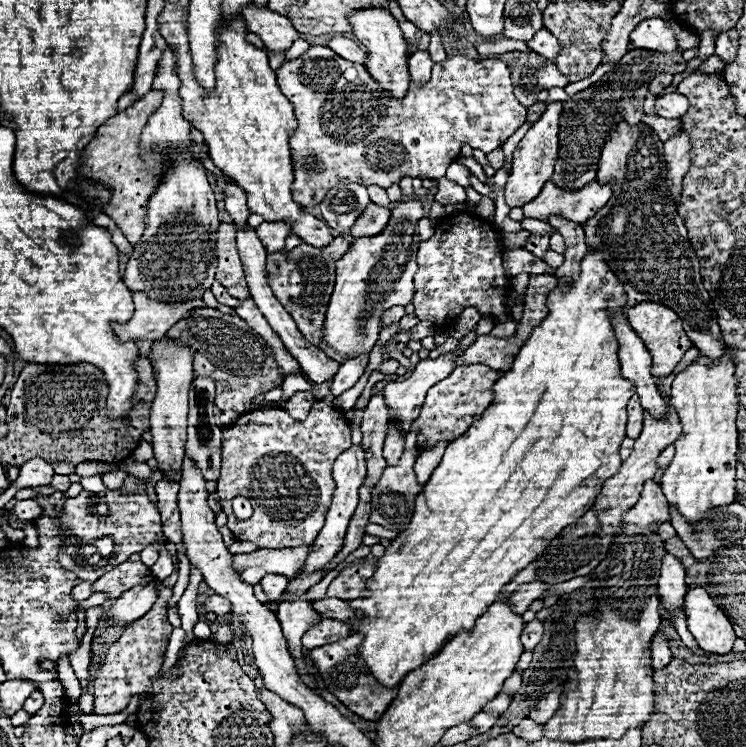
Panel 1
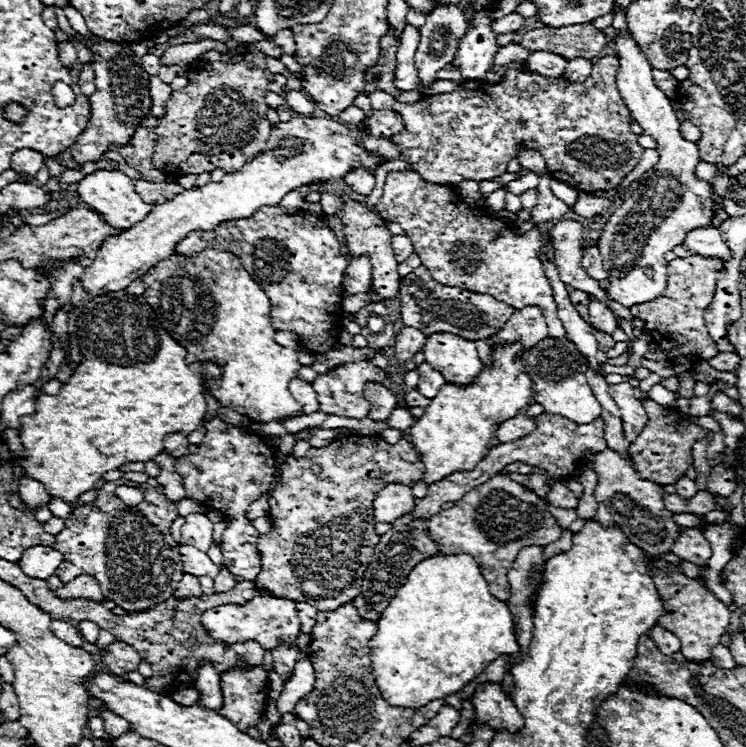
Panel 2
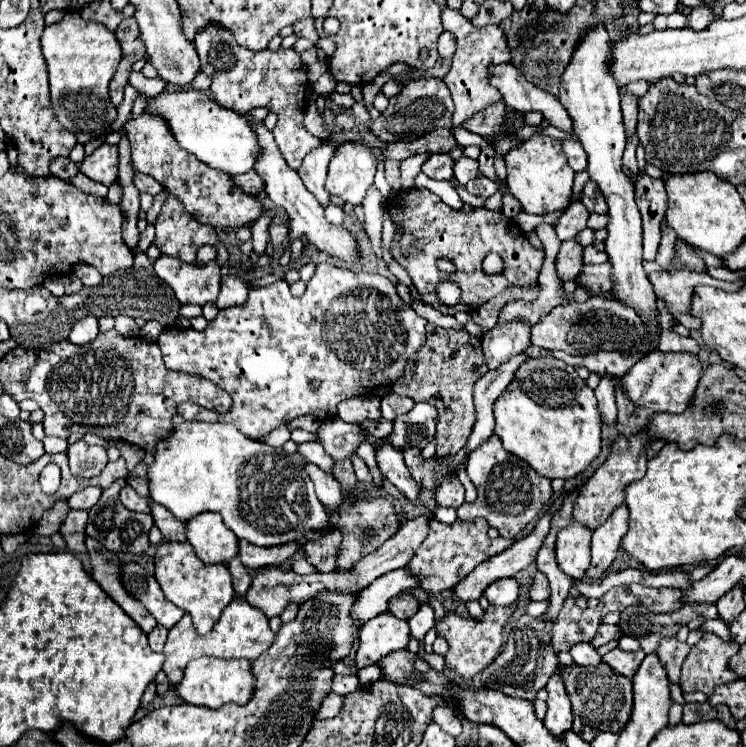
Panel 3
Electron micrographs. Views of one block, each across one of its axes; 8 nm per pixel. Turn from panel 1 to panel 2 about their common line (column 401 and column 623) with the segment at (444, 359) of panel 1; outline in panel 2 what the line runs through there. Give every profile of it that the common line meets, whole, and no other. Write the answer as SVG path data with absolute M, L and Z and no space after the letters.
M628 382L622 384L612 384L610 386L610 396L612 400L616 400L620 414L622 414L622 428L624 428L624 436L628 442L634 442L636 436L644 430L644 426L648 424L648 416L646 410L642 406L640 400L636 400L634 396L634 388Z

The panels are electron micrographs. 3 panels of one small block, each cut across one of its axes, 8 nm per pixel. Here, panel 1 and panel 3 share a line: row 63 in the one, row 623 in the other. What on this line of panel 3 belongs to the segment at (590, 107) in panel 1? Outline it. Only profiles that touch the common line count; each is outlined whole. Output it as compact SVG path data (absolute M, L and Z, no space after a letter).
M628 606L626 610L622 610L620 626L626 636L632 636L640 642L640 648L646 654L652 654L658 650L662 638L674 638L680 626L688 624L698 614L702 614L704 618L718 618L716 606L698 608L698 612L694 612L692 608L682 608L666 614L654 614L646 606Z

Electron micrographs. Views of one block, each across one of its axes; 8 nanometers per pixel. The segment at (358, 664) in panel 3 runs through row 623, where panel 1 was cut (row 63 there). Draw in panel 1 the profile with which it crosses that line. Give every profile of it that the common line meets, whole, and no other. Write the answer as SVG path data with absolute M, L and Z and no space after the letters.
M362 8L348 16L348 22L352 24L354 36L368 48L368 62L366 68L382 84L384 90L388 90L394 98L402 98L408 90L410 74L408 74L408 56L406 56L406 42L404 34L398 28L398 22L392 18L392 14L384 8Z

